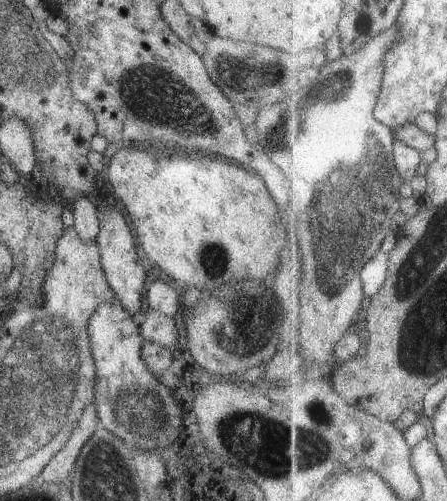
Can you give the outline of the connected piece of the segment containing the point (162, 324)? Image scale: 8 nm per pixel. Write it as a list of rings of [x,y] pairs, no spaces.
[[[144,309],[141,313],[144,321],[138,327],[138,335],[144,341],[168,347],[170,350],[176,347],[177,330],[171,317],[150,309]]]

